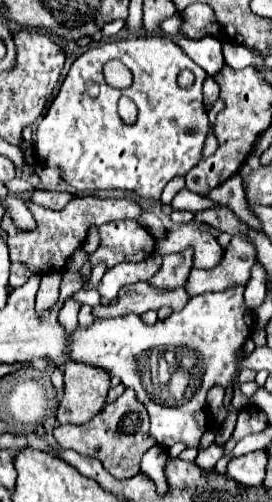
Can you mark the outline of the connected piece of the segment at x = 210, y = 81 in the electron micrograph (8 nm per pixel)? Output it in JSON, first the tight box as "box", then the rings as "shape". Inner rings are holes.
{"box":[202,76,220,106],"shape":[[[208,76],[208,78],[204,80],[204,86],[202,86],[202,94],[204,94],[204,104],[206,104],[206,106],[214,104],[214,102],[216,102],[216,98],[218,98],[218,92],[220,92],[218,84],[214,82],[214,78],[212,78],[212,76]]]}

